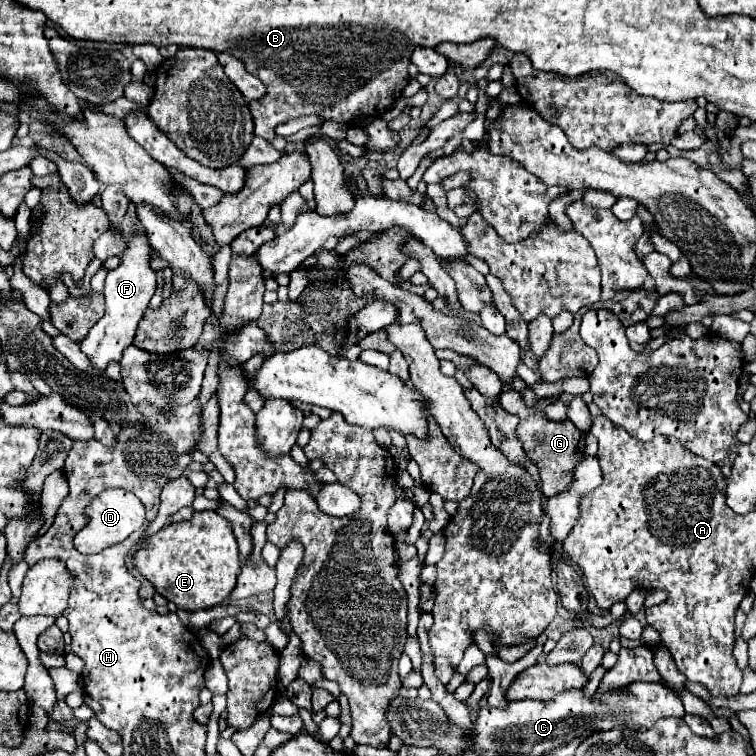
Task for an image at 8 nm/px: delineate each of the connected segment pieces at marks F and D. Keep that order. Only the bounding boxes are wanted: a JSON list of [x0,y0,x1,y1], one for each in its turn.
[[81,221,159,371],[75,489,145,555]]

